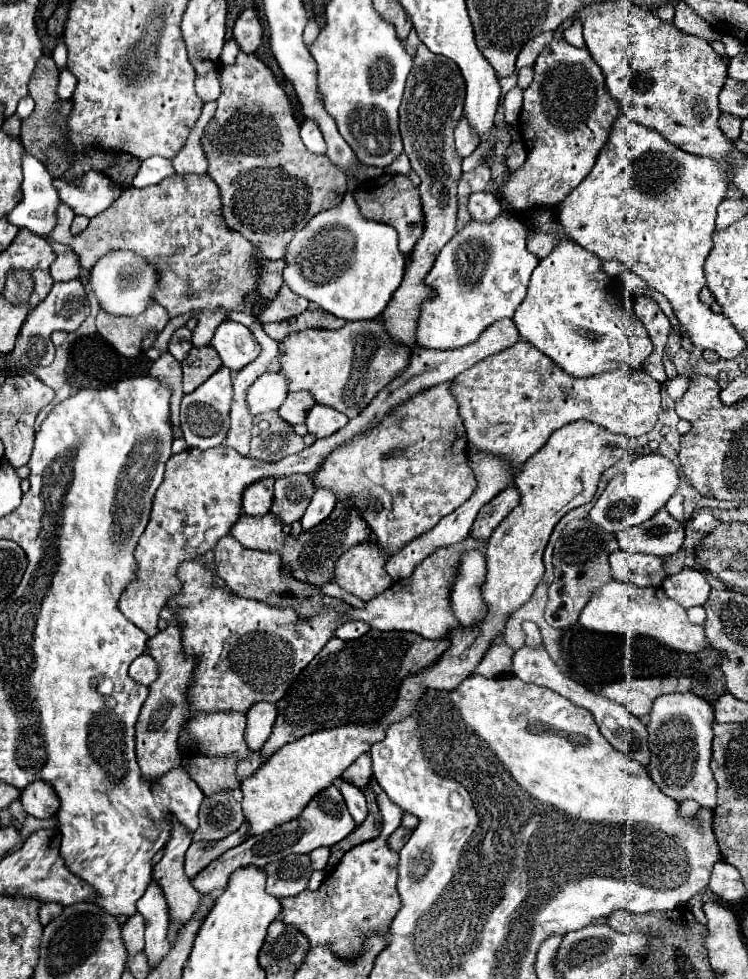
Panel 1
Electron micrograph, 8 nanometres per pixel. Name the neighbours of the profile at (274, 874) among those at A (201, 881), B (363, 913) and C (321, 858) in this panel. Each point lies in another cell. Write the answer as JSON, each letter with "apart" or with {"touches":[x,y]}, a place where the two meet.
{"A":{"touches":[284,856]},"B":{"touches":[294,894]},"C":{"touches":[310,862]}}

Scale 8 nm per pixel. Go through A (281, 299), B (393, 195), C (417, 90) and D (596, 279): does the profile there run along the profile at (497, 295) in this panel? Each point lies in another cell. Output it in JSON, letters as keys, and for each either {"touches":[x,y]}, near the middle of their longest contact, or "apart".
{"A":"apart","B":"apart","C":{"touches":[429,287]},"D":{"touches":[527,288]}}

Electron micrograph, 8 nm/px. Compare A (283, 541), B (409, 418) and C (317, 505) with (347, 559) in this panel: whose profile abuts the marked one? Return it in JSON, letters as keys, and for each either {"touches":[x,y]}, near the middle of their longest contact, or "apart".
{"A":{"touches":[341,556]},"B":{"touches":[382,549]},"C":"apart"}

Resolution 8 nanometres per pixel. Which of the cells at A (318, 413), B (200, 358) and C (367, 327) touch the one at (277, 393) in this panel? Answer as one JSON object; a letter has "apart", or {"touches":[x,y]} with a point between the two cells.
{"A":"apart","B":"apart","C":{"touches":[286,378]}}

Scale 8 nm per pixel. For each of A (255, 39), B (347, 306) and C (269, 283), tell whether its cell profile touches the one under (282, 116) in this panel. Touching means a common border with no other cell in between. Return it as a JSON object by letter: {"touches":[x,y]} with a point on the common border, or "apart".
{"A":{"touches":[246,52]},"B":{"touches":[307,222]},"C":{"touches":[272,259]}}

